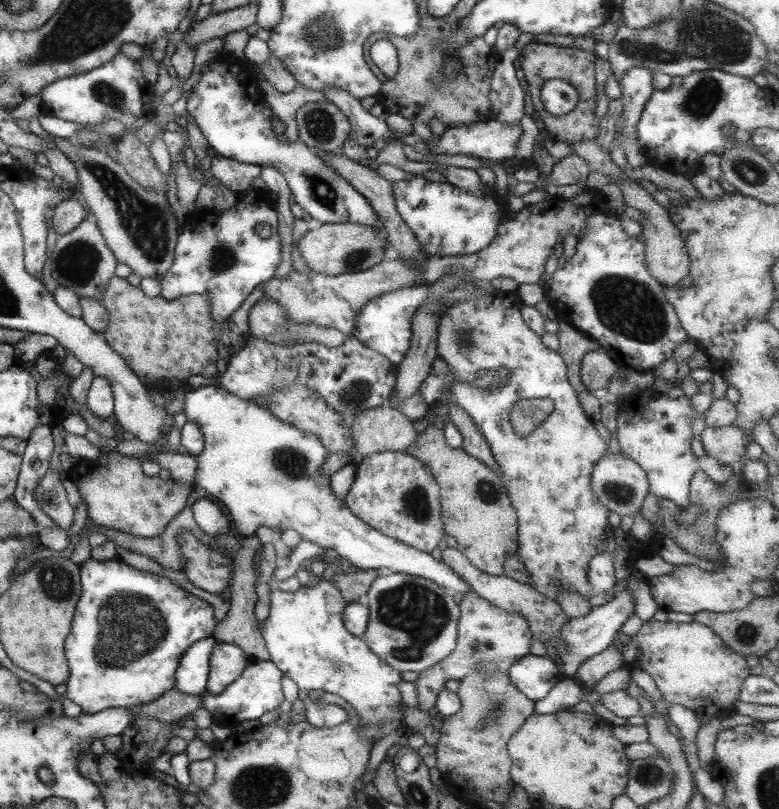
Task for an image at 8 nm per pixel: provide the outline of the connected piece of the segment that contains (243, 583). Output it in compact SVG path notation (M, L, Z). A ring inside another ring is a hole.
M256 535L243 537L241 547L239 547L237 553L231 558L233 572L226 594L230 602L230 607L225 613L225 616L214 624L211 637L217 643L235 644L251 661L269 661L269 654L267 653L263 637L260 633L260 622L253 614L253 605L257 600L257 597L255 597L256 572L253 570L253 556L255 556L255 550L259 548L259 545Z

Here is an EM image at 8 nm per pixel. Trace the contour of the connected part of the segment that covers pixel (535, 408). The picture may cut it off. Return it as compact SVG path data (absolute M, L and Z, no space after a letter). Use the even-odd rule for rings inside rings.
M520 398L509 411L509 424L519 438L533 432L553 410L553 401L548 398Z

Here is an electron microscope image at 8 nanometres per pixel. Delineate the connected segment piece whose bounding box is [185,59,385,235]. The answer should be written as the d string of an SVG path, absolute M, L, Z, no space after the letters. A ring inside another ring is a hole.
M213 59L205 62L201 67L199 80L189 90L191 92L185 103L187 114L193 118L197 128L208 142L209 151L240 163L256 164L258 167L263 165L273 166L286 181L290 194L293 195L294 203L300 206L306 214L309 214L310 218L315 218L322 224L347 222L364 224L374 228L374 230L381 231L381 235L385 235L382 223L379 222L378 216L365 200L365 197L361 196L360 192L357 192L349 183L339 177L333 169L329 169L329 166L324 164L313 149L299 140L289 143L283 136L280 142L275 139L275 135L270 128L273 114L271 114L269 104L265 100L263 102L257 96L257 92L255 92L257 88L253 88L253 82L246 84L245 80L241 80L245 74L237 72L232 63L221 62L221 64L218 64Z

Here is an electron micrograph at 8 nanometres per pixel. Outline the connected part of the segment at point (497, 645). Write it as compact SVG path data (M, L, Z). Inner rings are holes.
M469 592L458 603L460 617L455 649L443 661L418 673L414 680L417 690L416 708L428 710L434 706L439 692L447 680L461 680L471 672L500 672L508 674L509 668L520 658L530 655L532 634L528 624L516 612L505 612L479 596Z

